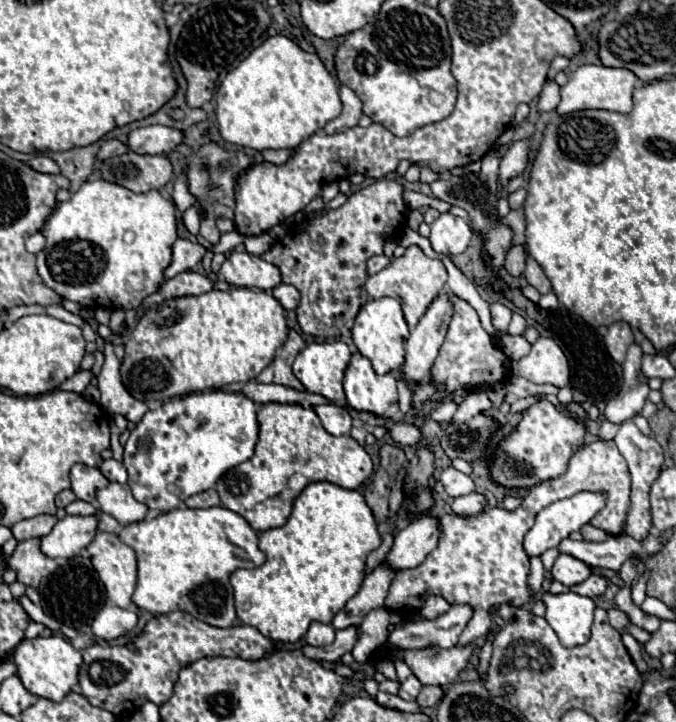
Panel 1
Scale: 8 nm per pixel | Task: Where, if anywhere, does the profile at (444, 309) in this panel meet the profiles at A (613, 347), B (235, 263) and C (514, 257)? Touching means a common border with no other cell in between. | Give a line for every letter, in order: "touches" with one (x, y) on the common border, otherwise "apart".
A: apart
B: apart
C: apart

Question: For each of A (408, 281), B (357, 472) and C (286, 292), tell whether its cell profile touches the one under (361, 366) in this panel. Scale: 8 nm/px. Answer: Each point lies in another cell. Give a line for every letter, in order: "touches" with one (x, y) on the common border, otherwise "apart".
A: apart
B: apart
C: apart

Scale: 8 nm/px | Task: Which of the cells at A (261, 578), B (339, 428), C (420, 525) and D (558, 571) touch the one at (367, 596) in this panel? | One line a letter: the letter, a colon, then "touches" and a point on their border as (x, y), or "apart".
A: touches (348, 599)
B: apart
C: touches (389, 567)
D: apart

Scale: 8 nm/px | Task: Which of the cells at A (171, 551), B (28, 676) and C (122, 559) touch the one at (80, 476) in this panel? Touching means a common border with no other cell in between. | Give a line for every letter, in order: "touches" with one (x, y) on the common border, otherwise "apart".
A: apart
B: apart
C: apart

